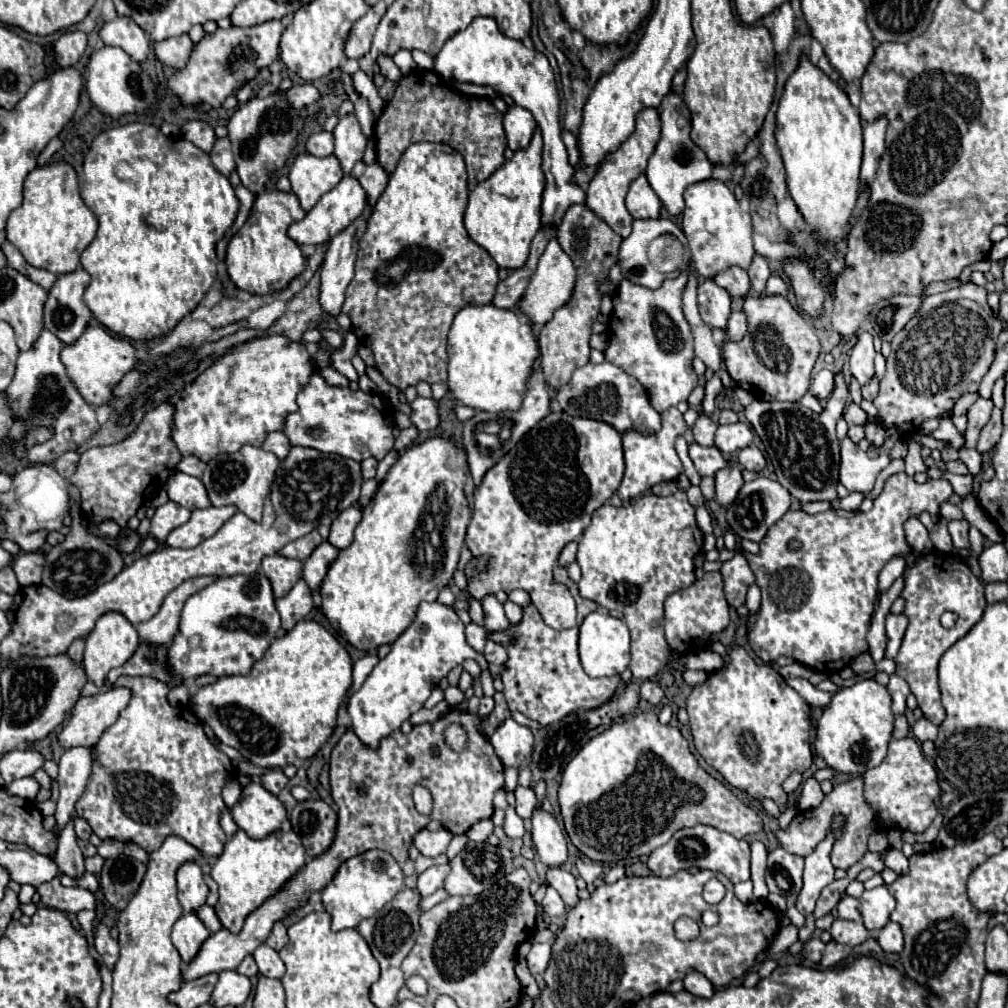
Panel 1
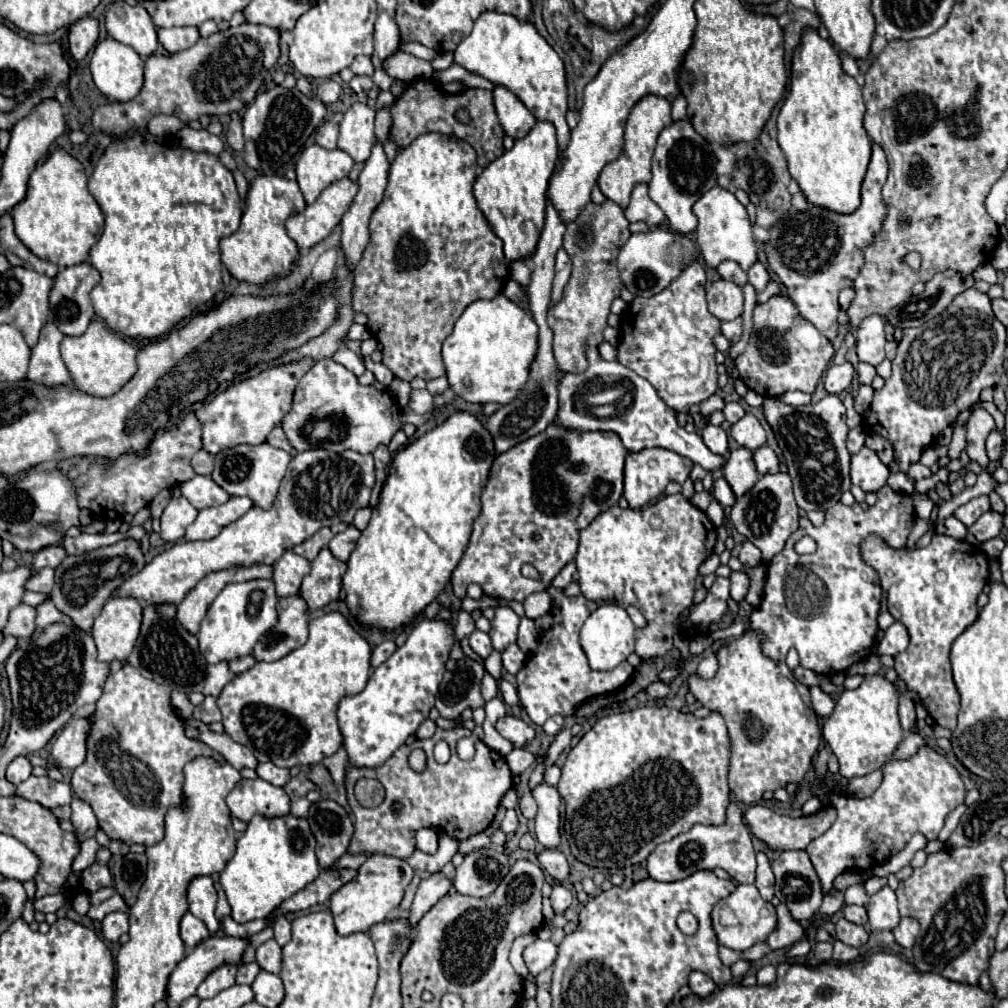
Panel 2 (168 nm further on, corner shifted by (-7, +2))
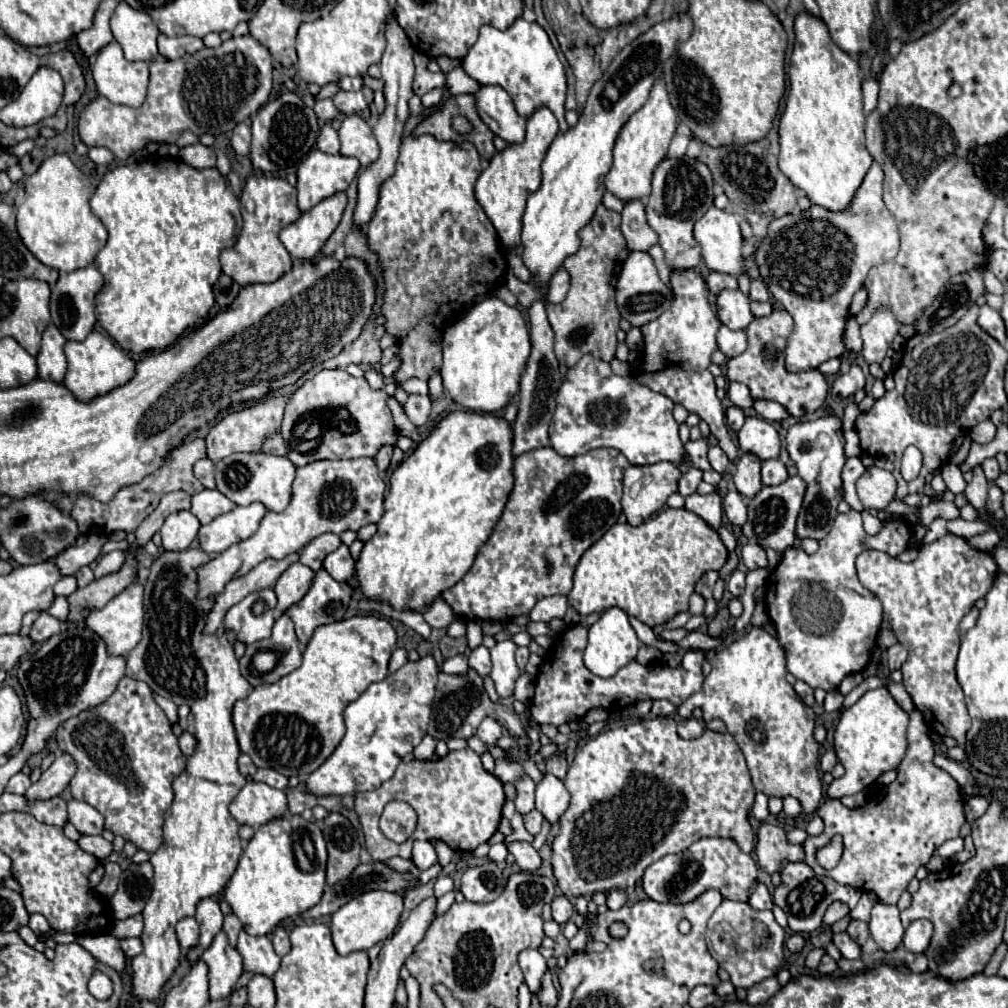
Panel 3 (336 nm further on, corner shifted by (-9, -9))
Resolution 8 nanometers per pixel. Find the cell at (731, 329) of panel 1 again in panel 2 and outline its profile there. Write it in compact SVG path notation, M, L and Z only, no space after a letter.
M735 318L731 322L723 322L721 324L721 332L731 340L731 342L737 342L741 338L741 332L743 332L743 320L741 318Z

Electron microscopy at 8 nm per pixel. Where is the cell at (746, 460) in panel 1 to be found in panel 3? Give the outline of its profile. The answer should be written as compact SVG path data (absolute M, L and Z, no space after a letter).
M779 459L763 461L761 475L763 475L763 485L779 485L779 483L783 483L789 477L785 465Z

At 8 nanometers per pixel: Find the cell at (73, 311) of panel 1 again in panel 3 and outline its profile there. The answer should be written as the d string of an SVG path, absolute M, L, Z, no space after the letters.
M87 265L83 269L75 269L71 273L61 273L55 287L51 289L51 319L59 327L65 339L83 341L95 325L93 301L97 291L103 287L103 275L95 265Z

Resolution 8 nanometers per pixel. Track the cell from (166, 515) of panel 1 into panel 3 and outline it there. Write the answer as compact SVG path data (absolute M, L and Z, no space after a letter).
M177 511L171 513L163 527L161 527L161 537L163 537L163 549L167 551L183 551L191 545L191 541L199 533L199 519L191 511Z

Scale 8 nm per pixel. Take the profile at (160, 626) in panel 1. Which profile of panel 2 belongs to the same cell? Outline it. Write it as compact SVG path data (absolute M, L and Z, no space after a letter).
M259 564L249 568L233 568L233 570L221 570L211 572L203 580L197 582L197 586L183 598L183 602L177 606L177 620L187 628L187 632L195 634L199 630L199 622L203 620L209 604L215 600L215 596L223 590L229 582L245 582L253 578L271 578L273 568Z

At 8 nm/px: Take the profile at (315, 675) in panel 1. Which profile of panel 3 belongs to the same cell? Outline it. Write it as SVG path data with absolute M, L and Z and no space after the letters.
M357 615L357 617L351 617L351 619L343 619L343 621L337 621L337 623L331 623L331 625L317 627L317 631L313 633L307 649L303 651L303 663L301 663L299 669L295 669L293 673L285 675L283 679L279 679L273 685L259 685L259 687L255 687L247 699L241 699L241 701L235 703L233 723L235 723L235 731L237 731L237 739L239 739L241 751L247 753L257 767L271 767L271 769L279 771L285 777L295 775L299 779L305 779L309 773L313 773L317 767L321 767L321 763L325 763L325 759L335 751L337 743L343 739L343 735L345 735L345 723L343 723L345 707L351 701L355 701L371 683L383 681L387 677L387 673L389 673L389 659L391 659L391 653L395 651L395 643L397 643L397 633L395 633L393 625L387 619L379 619L379 617L373 617L373 615Z

